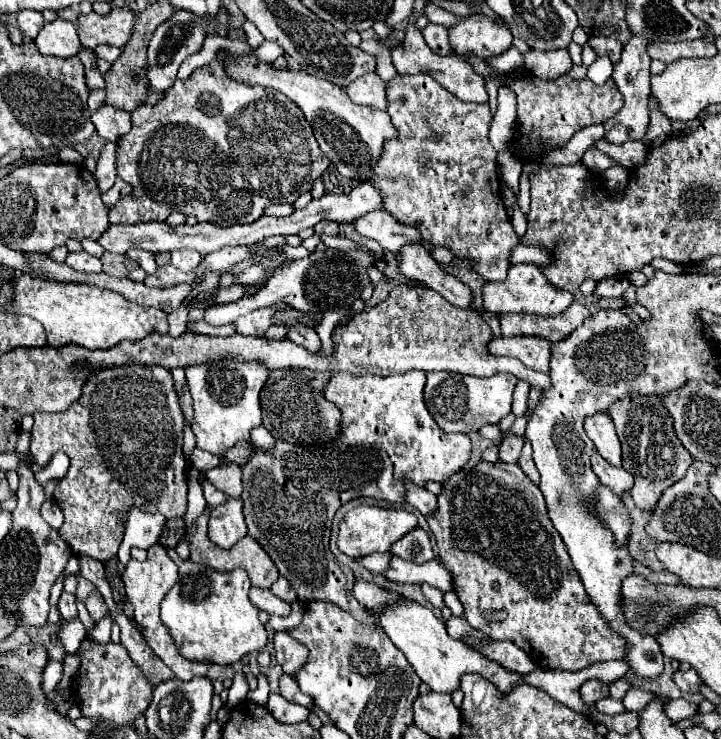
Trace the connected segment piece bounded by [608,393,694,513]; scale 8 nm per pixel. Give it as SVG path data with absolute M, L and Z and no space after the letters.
M628 393L608 407L608 413L616 425L618 439L622 443L622 465L628 467L628 471L632 471L634 475L630 495L640 509L650 513L652 507L656 505L656 499L660 499L662 491L672 483L680 481L680 477L694 461L692 455L684 449L684 445L676 437L674 421L662 403L666 395L668 393L662 395Z

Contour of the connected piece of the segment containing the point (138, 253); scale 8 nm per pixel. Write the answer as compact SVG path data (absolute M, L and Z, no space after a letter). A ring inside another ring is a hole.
M132 248L126 253L129 258L136 260L140 267L148 274L154 274L157 269L157 264L154 259L154 254L142 249Z

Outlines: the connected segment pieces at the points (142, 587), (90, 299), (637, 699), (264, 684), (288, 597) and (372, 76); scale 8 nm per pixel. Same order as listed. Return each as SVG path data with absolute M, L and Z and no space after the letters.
M156 543L154 547L148 549L148 559L146 561L136 561L136 559L130 559L130 563L126 565L126 571L124 571L124 587L126 587L126 597L128 601L134 605L134 619L136 623L140 625L142 629L142 635L146 639L146 643L152 647L152 651L174 671L174 675L182 681L188 681L196 675L206 675L208 669L210 669L210 663L200 663L200 661L188 661L184 659L174 647L172 647L172 637L168 635L166 627L162 625L160 621L160 603L162 599L166 597L166 593L174 587L178 579L178 565L166 555L166 549Z
M22 275L16 281L16 301L12 305L6 307L8 313L16 313L16 315L30 315L32 319L38 319L48 335L48 343L52 347L60 347L60 345L82 345L88 349L110 349L114 345L118 345L120 341L142 341L146 335L150 335L152 331L160 331L166 333L168 331L168 321L164 311L156 309L156 307L144 307L138 303L132 303L128 299L124 299L120 293L110 291L110 289L100 289L96 285L72 285L72 283L56 283L52 279L36 279L30 275Z
M631 688L626 692L622 703L627 711L639 712L655 697L656 695L652 692Z
M258 677L258 689L256 691L250 691L246 695L246 699L264 707L266 701L268 701L268 679L266 677Z
M278 577L278 579L272 583L270 591L272 591L274 595L278 595L280 599L288 601L288 603L294 603L294 601L296 601L296 591L294 591L292 585L288 583L288 579L284 579L284 577Z
M366 73L360 79L352 81L346 87L346 93L354 103L370 105L370 107L376 107L376 109L386 109L388 107L386 83L376 73Z

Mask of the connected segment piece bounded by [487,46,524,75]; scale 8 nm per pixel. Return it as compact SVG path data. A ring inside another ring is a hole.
M512 46L508 51L487 60L488 65L492 66L496 73L507 74L515 66L524 64L523 54Z

